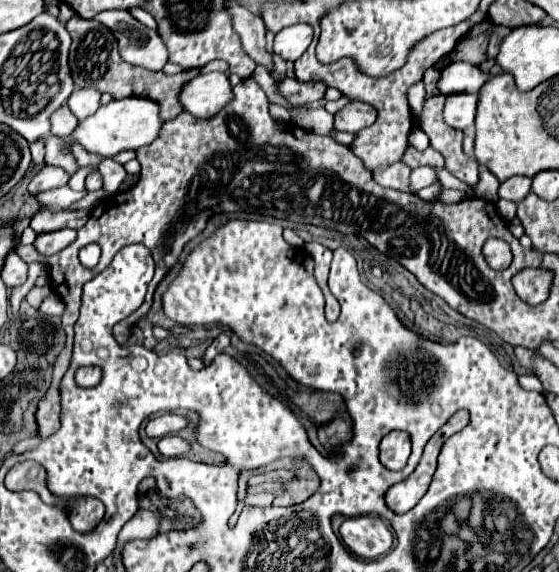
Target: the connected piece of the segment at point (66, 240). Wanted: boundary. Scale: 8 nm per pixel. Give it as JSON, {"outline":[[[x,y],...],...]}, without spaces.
{"outline":[[[65,228],[65,230],[59,230],[59,232],[49,232],[49,234],[43,234],[43,236],[37,236],[35,240],[35,248],[45,254],[45,256],[51,256],[55,252],[61,252],[63,248],[66,248],[75,242],[75,236],[77,236],[77,230],[71,230],[71,228]]]}

